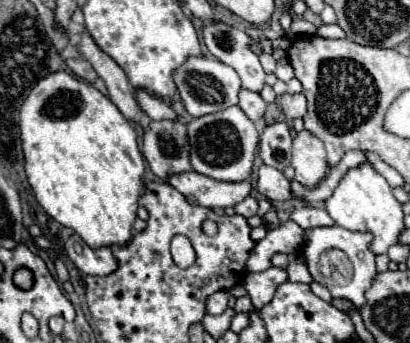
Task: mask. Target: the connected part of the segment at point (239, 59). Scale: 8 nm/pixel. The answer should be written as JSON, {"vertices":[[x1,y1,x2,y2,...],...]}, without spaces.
{"vertices":[[211,23,203,27,203,39,207,49,221,61,233,67,245,89,261,93,265,85,265,71,259,57,251,51,251,39,243,29,235,29,227,23]]}

